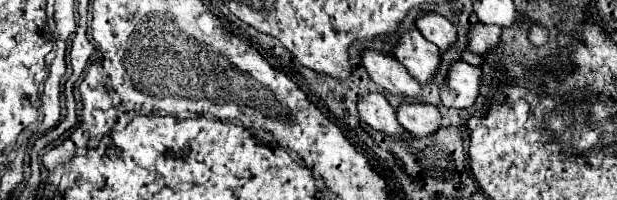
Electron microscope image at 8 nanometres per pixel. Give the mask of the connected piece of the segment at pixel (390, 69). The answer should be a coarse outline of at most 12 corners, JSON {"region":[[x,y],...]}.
{"region":[[365,50],[363,66],[385,92],[411,100],[421,86],[403,64]]}

